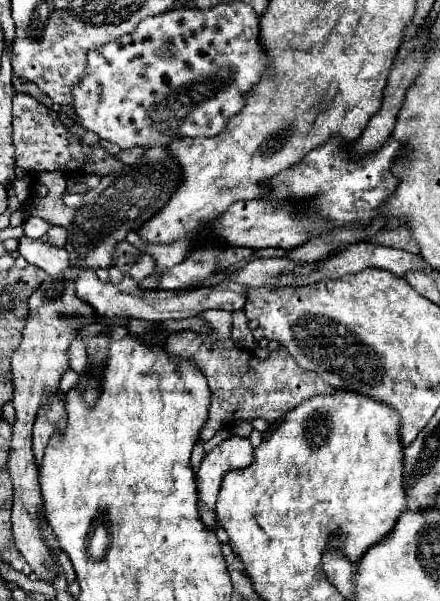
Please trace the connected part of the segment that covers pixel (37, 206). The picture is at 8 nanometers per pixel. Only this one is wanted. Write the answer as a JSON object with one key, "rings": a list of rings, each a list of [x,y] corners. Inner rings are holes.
{"rings":[[[150,148],[136,164],[124,166],[124,170],[118,174],[104,176],[94,190],[84,194],[84,200],[78,208],[68,208],[60,200],[58,174],[38,174],[36,182],[40,186],[46,182],[48,194],[32,202],[30,214],[68,230],[66,252],[70,254],[70,262],[78,266],[90,266],[92,270],[98,266],[110,268],[116,242],[124,240],[128,230],[138,230],[148,218],[152,218],[152,214],[162,208],[162,204],[168,202],[174,186],[178,184],[178,164],[166,154],[164,148]]]}

